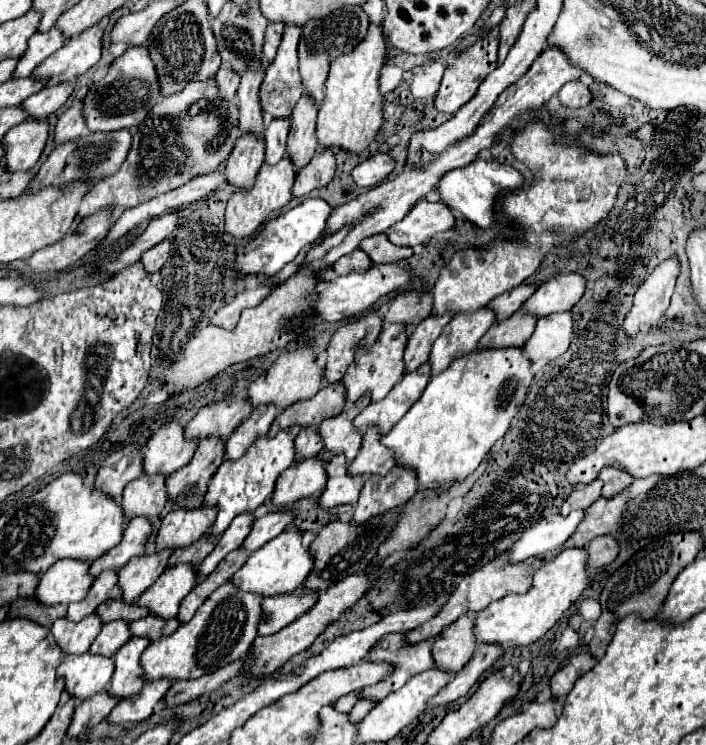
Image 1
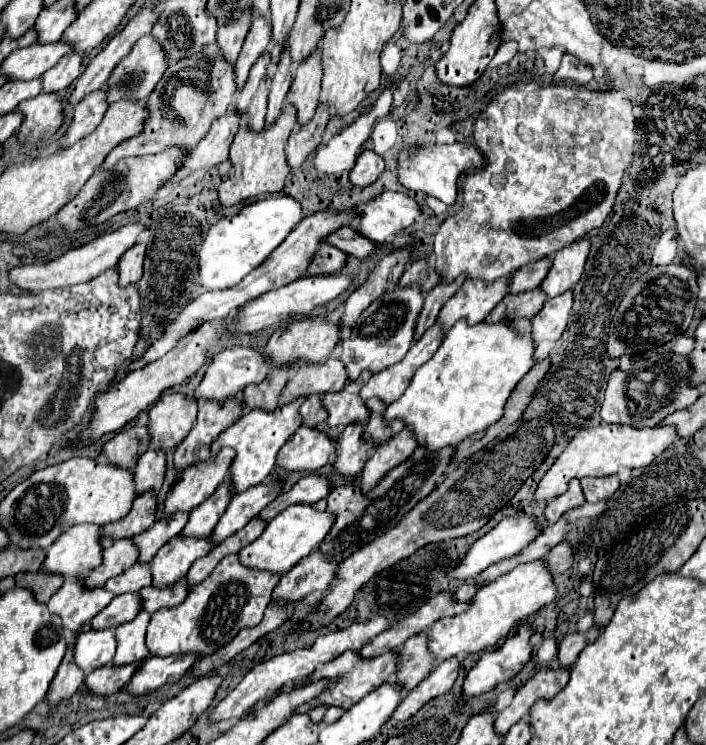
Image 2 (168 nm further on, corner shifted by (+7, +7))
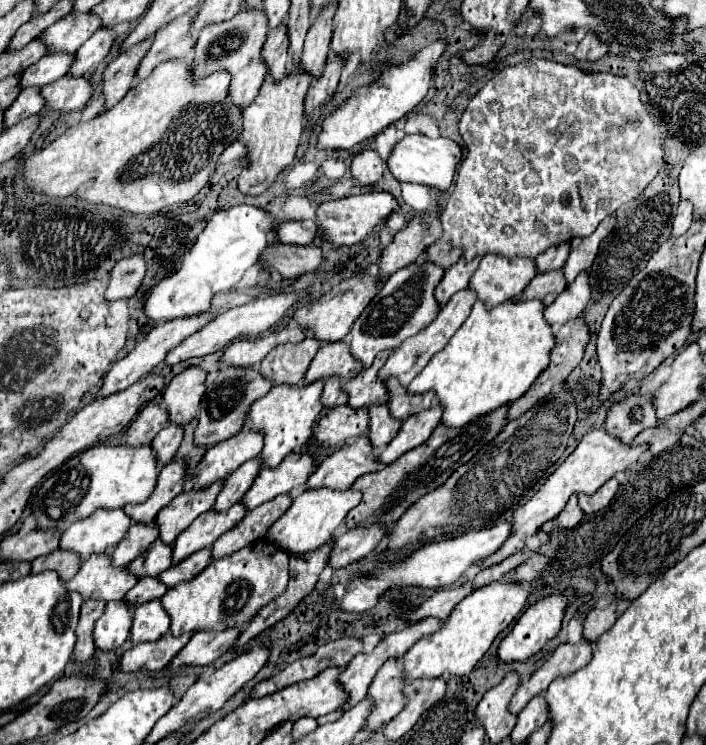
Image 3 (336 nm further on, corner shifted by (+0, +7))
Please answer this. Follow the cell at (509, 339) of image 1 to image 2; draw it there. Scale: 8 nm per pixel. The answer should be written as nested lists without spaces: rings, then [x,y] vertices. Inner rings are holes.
[[[540,288],[528,290],[528,292],[520,292],[520,294],[508,294],[486,318],[486,322],[500,322],[500,320],[508,320],[514,314],[516,316],[526,316],[526,318],[534,318],[544,302],[546,302],[546,294]]]

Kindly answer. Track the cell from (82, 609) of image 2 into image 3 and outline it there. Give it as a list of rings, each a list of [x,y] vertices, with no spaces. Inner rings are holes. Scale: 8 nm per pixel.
[[[89,556],[65,588],[69,592],[79,592],[83,600],[121,602],[135,584],[137,580],[133,580],[125,568],[113,568],[109,564],[109,556]]]

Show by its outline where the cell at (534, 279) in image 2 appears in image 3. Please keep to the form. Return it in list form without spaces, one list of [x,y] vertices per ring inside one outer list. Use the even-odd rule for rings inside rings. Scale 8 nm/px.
[[[559,244],[557,248],[549,248],[549,252],[543,252],[537,256],[537,272],[549,272],[549,270],[561,270],[569,254],[569,244]]]

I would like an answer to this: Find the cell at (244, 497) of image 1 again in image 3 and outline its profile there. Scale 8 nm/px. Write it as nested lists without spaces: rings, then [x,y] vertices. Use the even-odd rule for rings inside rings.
[[[317,380],[309,386],[273,386],[267,396],[259,398],[255,404],[251,404],[247,416],[245,416],[245,426],[249,430],[261,432],[265,436],[265,448],[261,452],[261,462],[267,468],[275,468],[281,464],[281,460],[301,448],[309,438],[313,424],[321,412],[321,402],[319,396],[323,392],[323,380]]]

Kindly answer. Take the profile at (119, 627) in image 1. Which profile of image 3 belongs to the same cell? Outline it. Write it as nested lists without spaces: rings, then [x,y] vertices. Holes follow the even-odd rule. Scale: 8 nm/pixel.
[[[153,578],[153,580],[139,580],[139,582],[127,592],[127,596],[123,598],[123,602],[135,608],[135,606],[141,606],[141,604],[145,604],[145,602],[151,602],[151,600],[161,598],[165,592],[167,592],[165,586],[163,586],[157,578]]]

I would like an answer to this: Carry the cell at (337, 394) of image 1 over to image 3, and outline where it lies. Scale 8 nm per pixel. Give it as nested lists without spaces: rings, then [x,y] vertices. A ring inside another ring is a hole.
[[[337,342],[337,344],[321,344],[319,352],[315,354],[303,384],[311,384],[317,382],[321,378],[329,378],[329,376],[341,376],[341,378],[353,378],[361,372],[361,364],[357,364],[351,356],[349,356],[349,346],[345,342]]]

